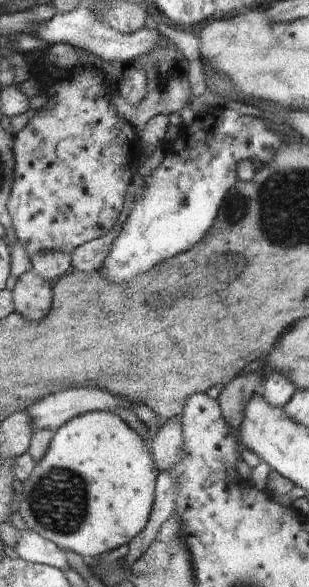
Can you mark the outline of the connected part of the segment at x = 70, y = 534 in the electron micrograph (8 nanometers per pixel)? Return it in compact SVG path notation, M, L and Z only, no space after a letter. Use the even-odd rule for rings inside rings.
M87 411L85 414L71 418L65 424L62 424L53 434L48 449L44 455L36 462L35 468L31 476L25 481L19 504L19 514L22 516L23 522L27 529L34 530L39 536L45 540L54 542L62 551L73 550L77 554L85 558L101 558L110 550L119 548L122 544L129 544L133 538L136 538L141 531L147 526L149 512L153 504L153 492L155 492L155 478L157 478L157 468L155 468L154 458L151 458L151 452L147 448L147 444L143 442L143 438L131 430L119 415L111 411Z

